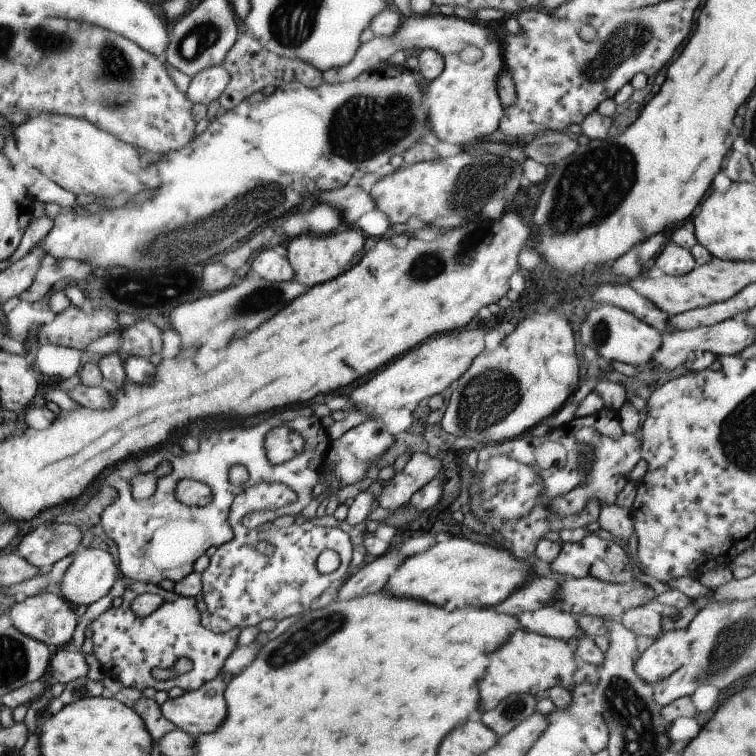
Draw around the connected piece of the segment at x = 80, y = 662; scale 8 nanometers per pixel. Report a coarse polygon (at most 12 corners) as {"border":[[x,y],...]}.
{"border":[[73,647],[57,648],[50,676],[69,682],[87,676],[85,654]]}

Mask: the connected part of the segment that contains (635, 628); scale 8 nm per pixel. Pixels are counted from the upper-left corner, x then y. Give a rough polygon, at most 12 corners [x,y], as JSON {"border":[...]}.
{"border":[[656,605],[631,608],[620,622],[635,636],[657,638],[662,616]]}

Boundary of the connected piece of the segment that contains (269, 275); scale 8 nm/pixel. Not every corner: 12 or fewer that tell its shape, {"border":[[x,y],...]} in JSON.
{"border":[[273,248],[260,250],[252,272],[267,281],[286,282],[294,269]]}

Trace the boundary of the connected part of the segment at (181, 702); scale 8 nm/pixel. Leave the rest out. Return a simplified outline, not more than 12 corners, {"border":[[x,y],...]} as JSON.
{"border":[[220,670],[198,690],[166,700],[161,713],[194,737],[226,716]]}

